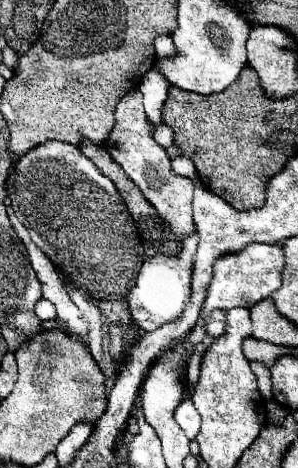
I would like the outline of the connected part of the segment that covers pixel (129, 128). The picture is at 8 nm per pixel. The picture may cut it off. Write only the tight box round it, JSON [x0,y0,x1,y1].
[104,90,194,238]

